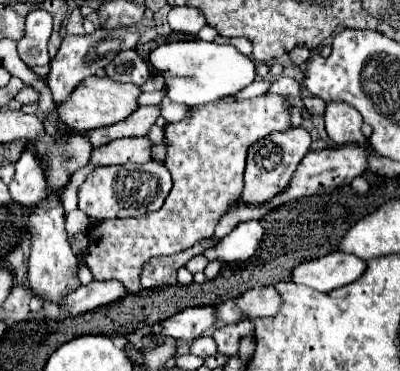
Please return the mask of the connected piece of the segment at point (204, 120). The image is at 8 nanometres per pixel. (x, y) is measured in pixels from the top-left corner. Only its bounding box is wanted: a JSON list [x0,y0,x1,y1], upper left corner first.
[86,95,292,293]

